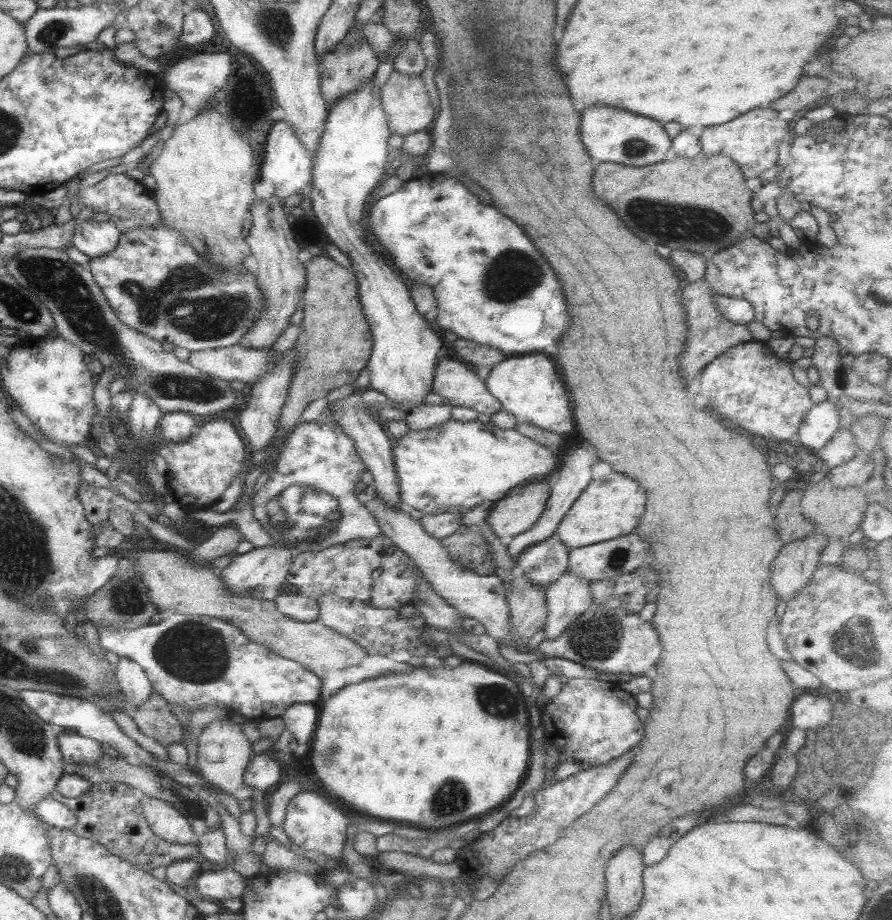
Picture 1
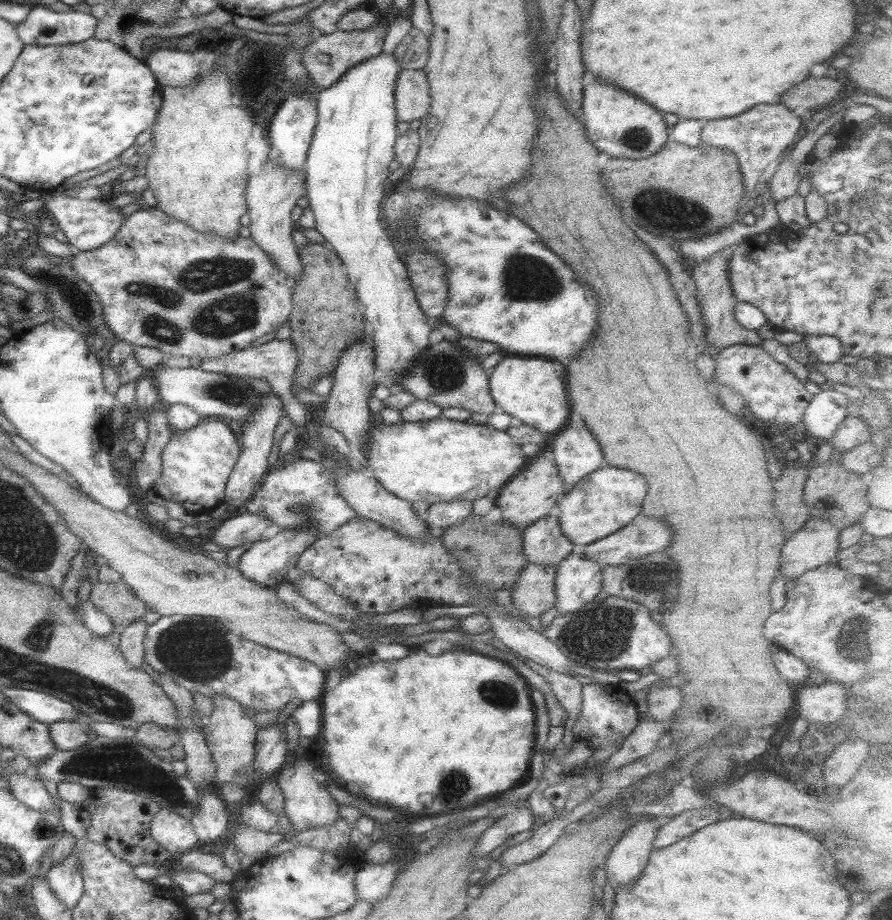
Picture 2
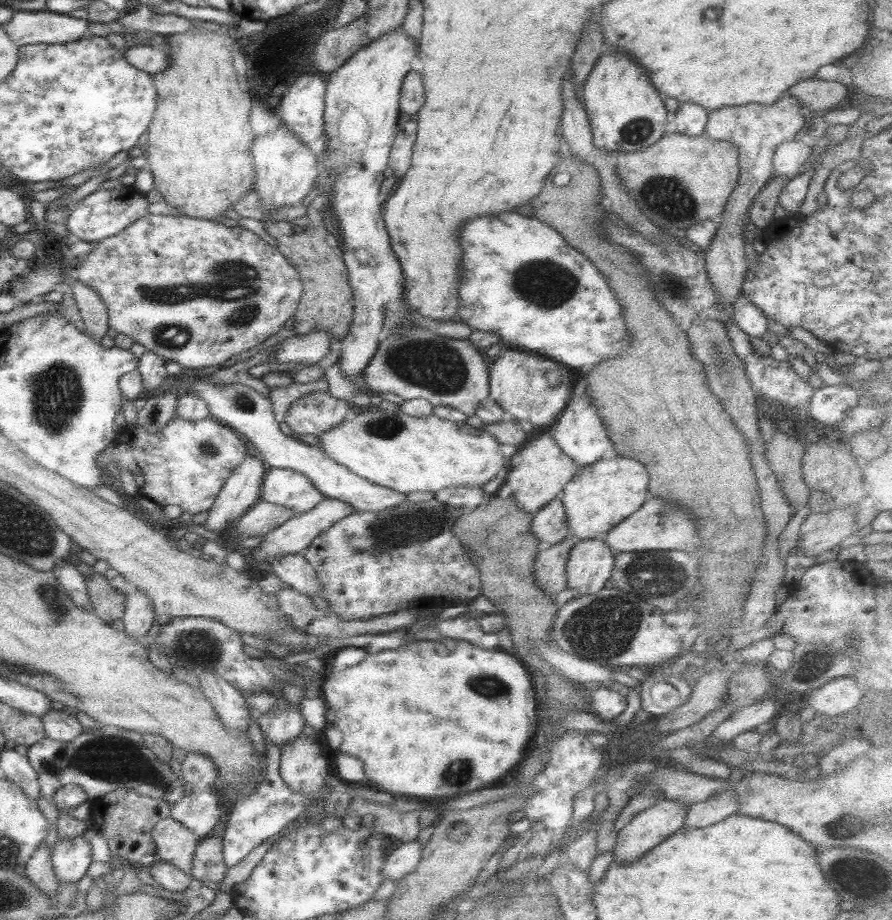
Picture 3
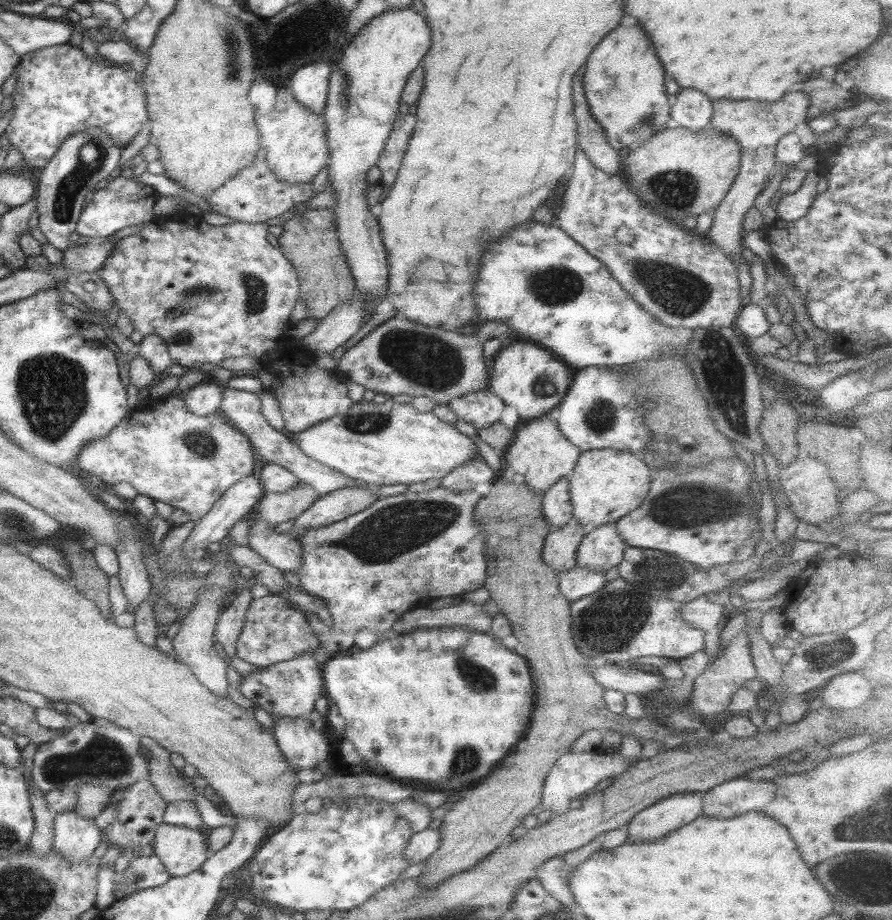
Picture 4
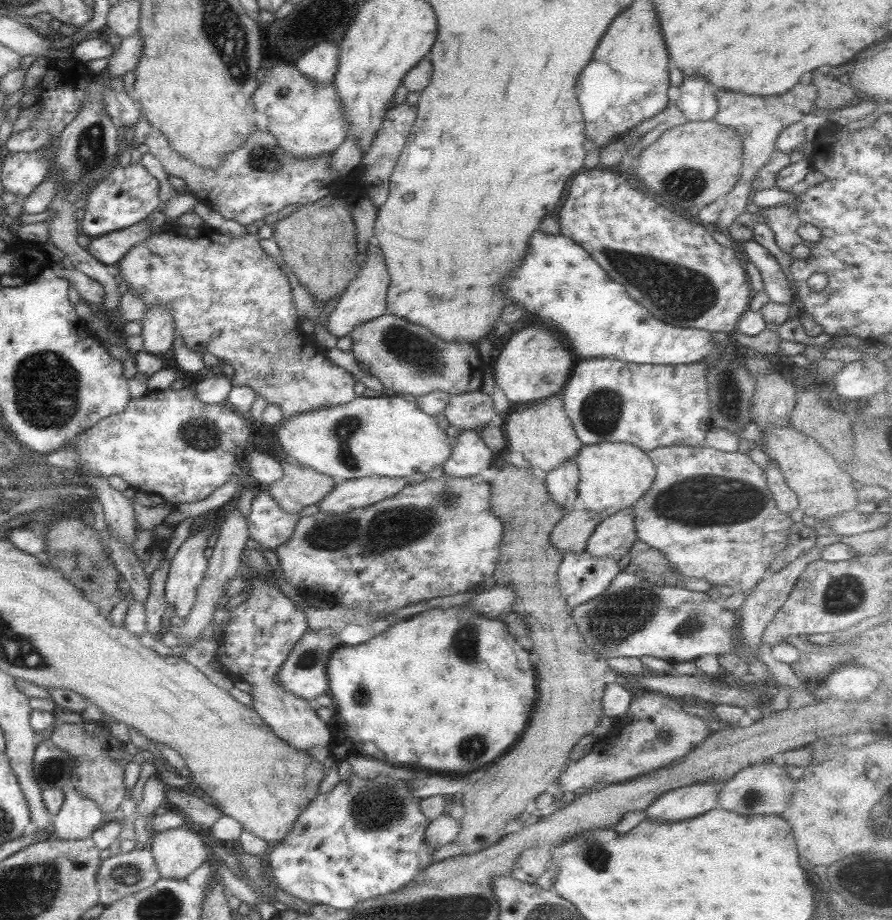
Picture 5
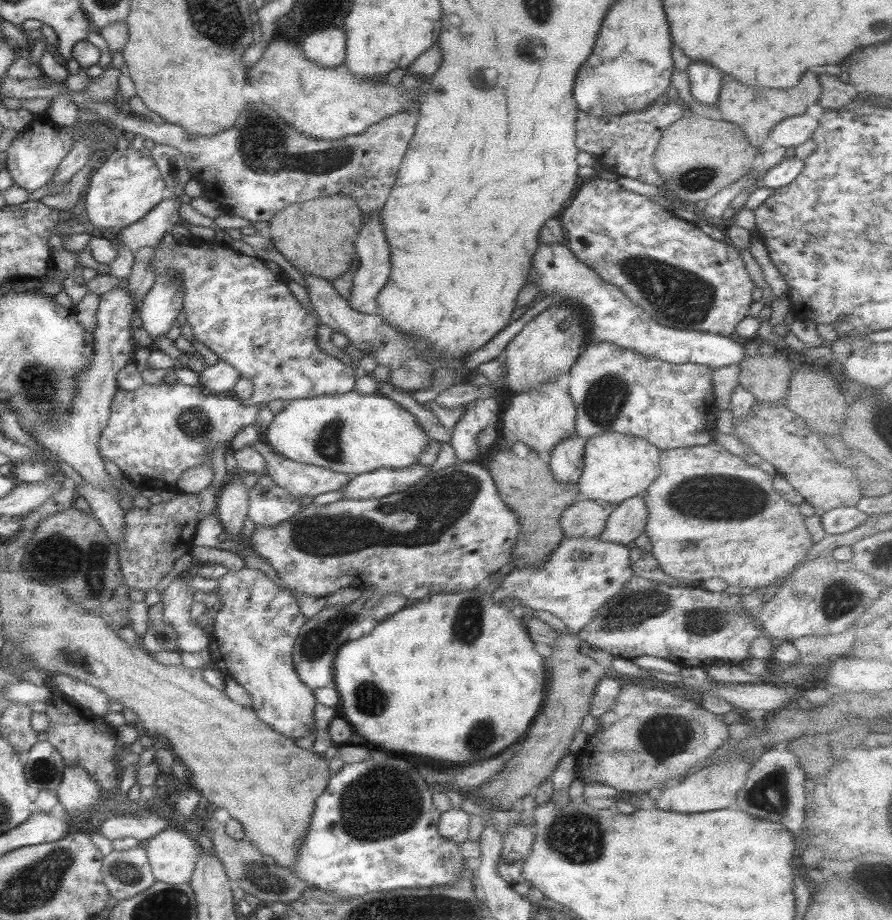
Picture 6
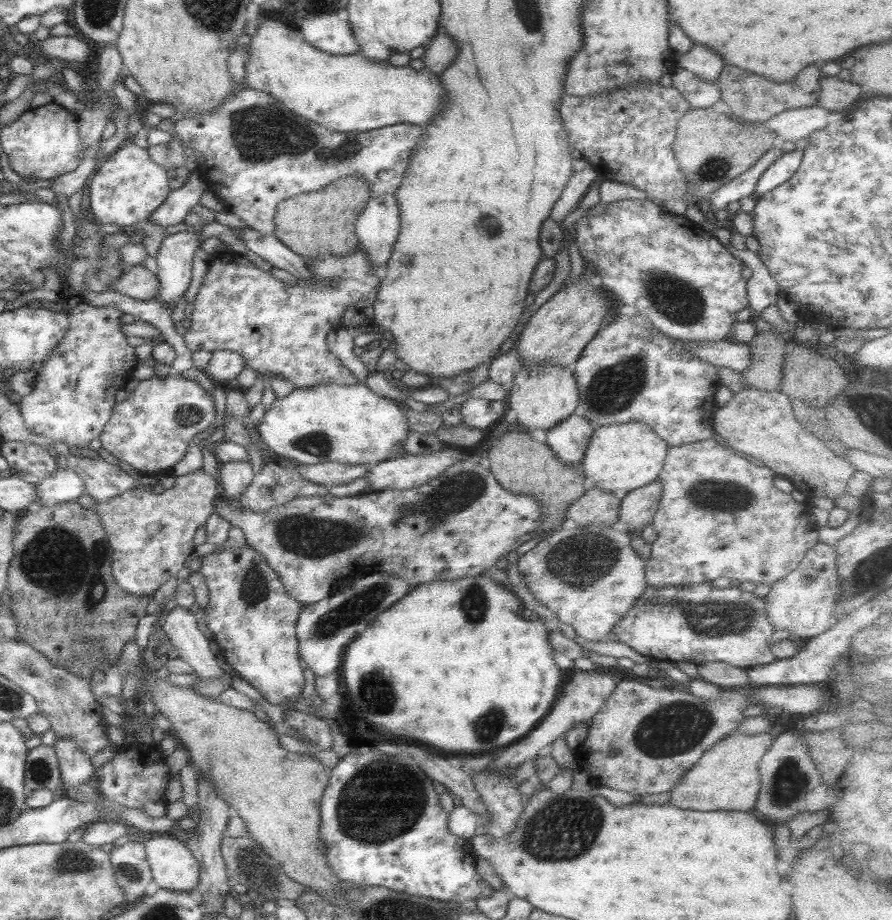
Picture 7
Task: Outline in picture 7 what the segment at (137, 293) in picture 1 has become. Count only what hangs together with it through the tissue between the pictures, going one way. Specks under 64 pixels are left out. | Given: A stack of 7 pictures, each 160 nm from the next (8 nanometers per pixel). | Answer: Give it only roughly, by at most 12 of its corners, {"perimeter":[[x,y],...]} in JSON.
{"perimeter":[[365,251],[276,282],[209,258],[190,352],[230,350],[269,384],[359,383],[326,347],[347,306],[372,306]]}

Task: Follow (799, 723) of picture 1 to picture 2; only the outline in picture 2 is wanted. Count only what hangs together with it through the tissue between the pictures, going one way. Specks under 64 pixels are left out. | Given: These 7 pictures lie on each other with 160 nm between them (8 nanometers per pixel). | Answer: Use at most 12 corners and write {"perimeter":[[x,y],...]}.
{"perimeter":[[825,681],[802,688],[795,698],[805,722],[837,722],[847,690]]}

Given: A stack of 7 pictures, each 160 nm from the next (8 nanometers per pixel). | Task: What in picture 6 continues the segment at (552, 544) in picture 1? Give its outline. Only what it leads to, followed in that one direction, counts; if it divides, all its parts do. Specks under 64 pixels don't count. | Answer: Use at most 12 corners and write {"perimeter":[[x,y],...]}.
{"perimeter":[[574,434],[551,451],[559,484],[577,484],[585,440]]}

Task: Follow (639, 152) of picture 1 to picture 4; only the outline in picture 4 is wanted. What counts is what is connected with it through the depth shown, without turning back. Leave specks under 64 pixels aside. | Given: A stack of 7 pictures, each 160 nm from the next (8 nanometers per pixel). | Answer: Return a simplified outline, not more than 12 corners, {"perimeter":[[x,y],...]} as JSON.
{"perimeter":[[624,21],[584,62],[606,147],[649,140],[670,118],[667,78]]}

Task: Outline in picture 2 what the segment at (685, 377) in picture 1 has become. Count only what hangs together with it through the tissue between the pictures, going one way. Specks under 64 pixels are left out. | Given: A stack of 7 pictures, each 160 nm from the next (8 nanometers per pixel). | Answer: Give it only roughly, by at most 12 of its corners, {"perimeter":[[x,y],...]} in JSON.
{"perimeter":[[731,248],[689,266],[704,344],[757,346],[735,322]]}

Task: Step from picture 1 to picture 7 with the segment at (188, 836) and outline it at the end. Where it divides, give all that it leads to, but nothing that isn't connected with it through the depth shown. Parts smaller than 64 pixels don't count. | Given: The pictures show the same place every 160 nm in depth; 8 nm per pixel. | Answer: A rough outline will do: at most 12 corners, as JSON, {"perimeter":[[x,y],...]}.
{"perimeter":[[173,836],[142,842],[152,881],[189,892],[198,862]]}

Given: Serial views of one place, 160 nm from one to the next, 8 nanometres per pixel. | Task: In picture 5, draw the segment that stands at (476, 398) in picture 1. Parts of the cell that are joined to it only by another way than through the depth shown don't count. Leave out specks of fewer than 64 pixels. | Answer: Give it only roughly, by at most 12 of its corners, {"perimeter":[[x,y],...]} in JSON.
{"perimeter":[[387,312],[348,351],[383,389],[480,390],[476,346]]}

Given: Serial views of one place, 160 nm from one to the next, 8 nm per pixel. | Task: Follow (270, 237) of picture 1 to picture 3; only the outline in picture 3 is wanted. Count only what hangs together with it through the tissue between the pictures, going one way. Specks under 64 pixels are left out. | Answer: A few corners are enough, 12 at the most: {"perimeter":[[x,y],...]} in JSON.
{"perimeter":[[282,124],[250,146],[265,217],[299,204],[318,177],[315,155]]}

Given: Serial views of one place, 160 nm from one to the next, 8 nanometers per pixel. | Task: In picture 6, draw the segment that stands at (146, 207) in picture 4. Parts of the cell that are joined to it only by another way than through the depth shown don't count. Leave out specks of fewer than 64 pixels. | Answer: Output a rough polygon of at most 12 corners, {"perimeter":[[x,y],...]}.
{"perimeter":[[128,147],[88,178],[95,234],[138,222],[166,196],[151,158]]}

